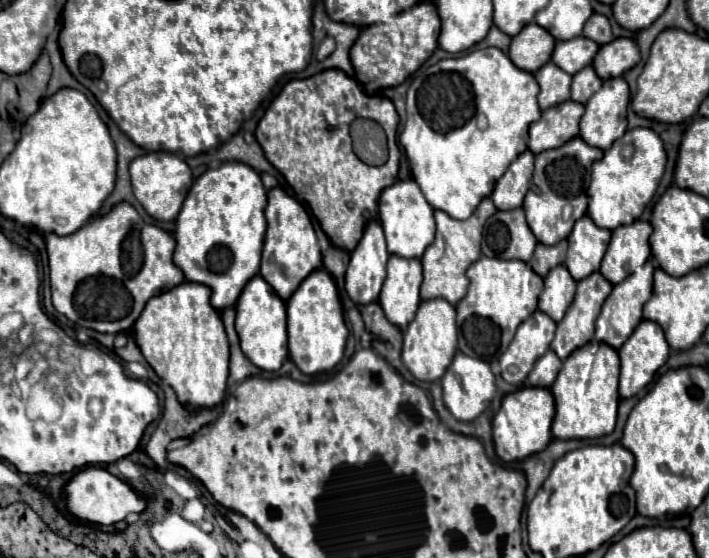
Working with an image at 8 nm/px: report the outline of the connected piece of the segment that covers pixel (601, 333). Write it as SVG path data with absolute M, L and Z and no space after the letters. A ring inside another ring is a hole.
M646 262L642 268L638 268L634 274L630 274L630 278L626 278L624 282L614 286L612 294L606 298L602 312L596 320L596 336L594 338L598 342L606 342L608 346L618 350L626 342L626 338L634 332L634 328L642 320L642 306L652 296L652 274L654 274L654 266L650 262Z

